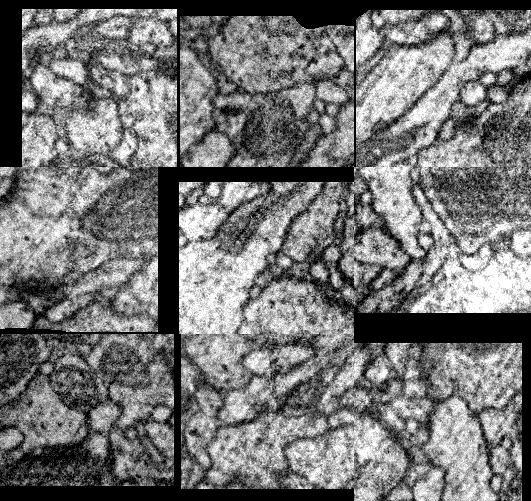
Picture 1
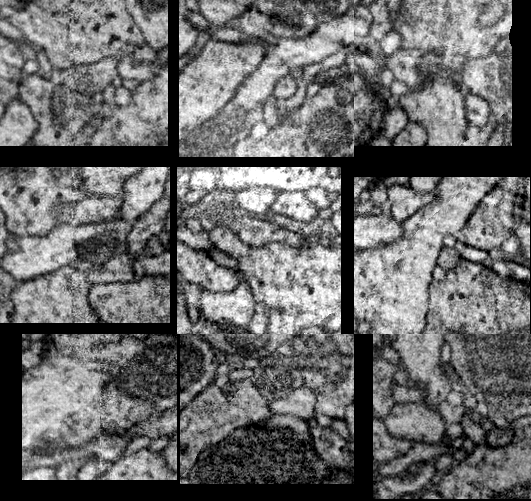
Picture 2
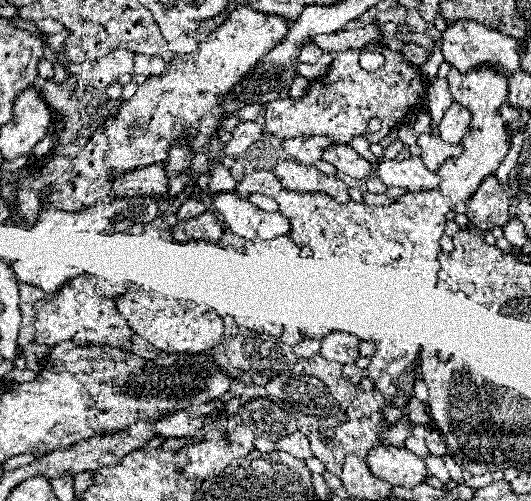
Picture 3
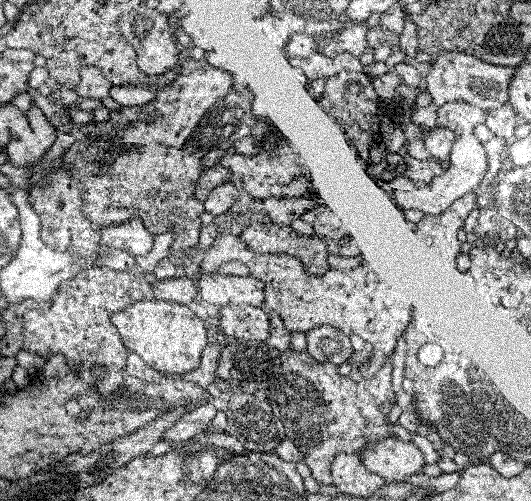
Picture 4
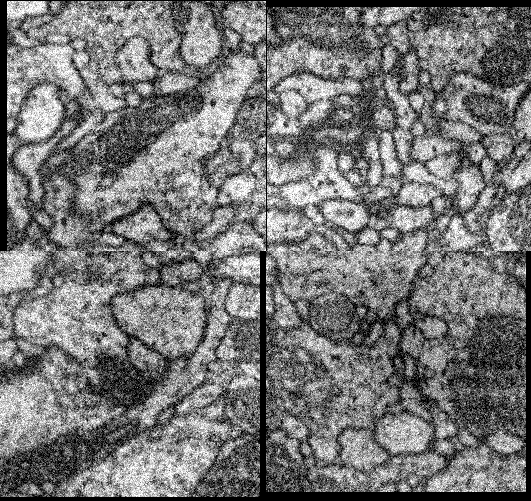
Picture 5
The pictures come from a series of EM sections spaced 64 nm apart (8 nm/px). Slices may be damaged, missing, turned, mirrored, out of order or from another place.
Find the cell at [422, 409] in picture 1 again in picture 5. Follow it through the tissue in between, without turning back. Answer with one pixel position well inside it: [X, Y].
[489, 108]

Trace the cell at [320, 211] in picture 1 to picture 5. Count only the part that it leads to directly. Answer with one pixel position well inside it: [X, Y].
[458, 238]

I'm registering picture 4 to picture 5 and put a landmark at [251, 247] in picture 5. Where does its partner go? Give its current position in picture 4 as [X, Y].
[235, 266]

